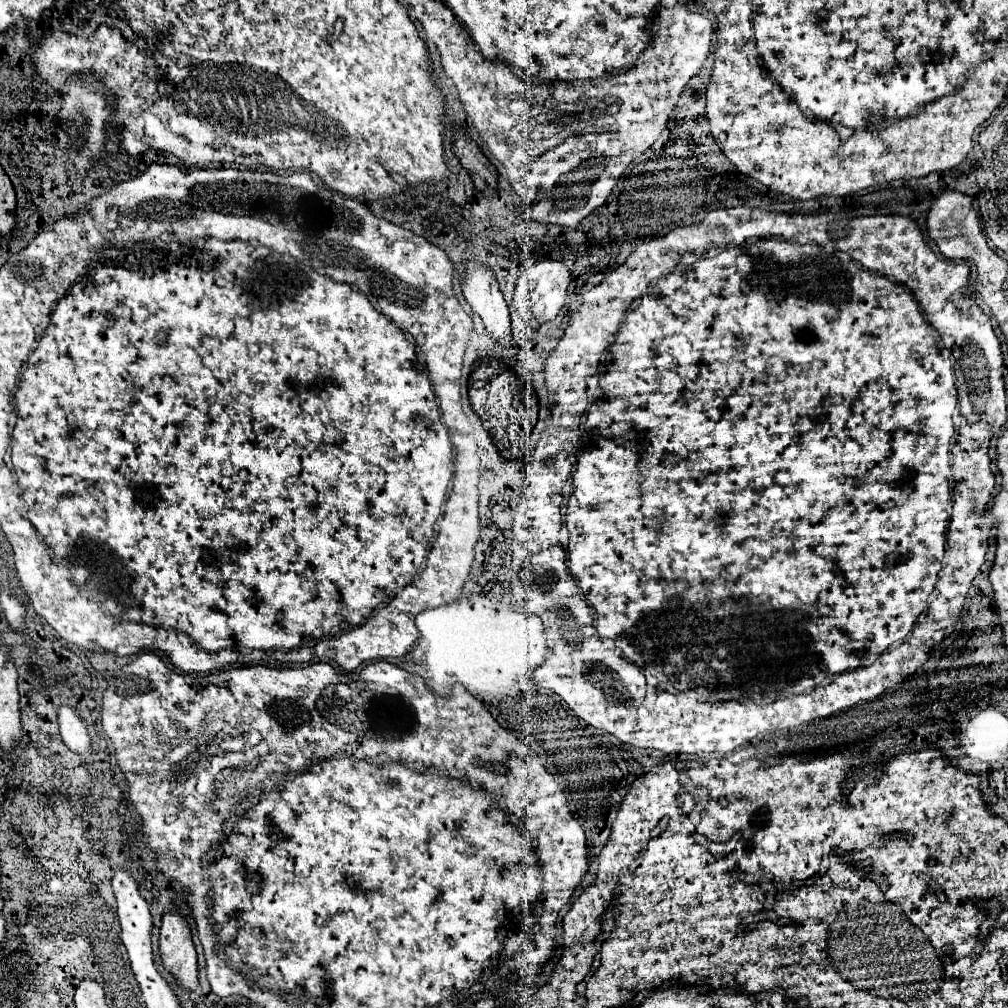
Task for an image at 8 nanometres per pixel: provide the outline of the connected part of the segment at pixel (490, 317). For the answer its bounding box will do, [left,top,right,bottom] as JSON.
[462,260,512,346]

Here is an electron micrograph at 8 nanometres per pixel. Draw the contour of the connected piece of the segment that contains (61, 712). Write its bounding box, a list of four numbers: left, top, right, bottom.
[58,706,94,758]

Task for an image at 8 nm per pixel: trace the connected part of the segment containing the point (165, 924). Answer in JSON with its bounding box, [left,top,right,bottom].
[160,912,198,990]

